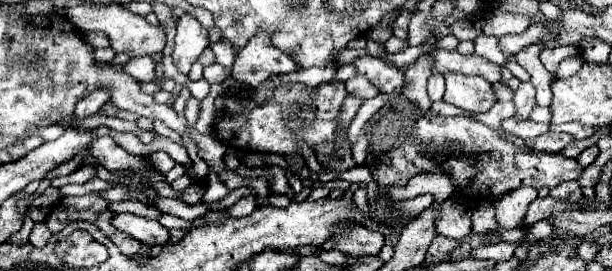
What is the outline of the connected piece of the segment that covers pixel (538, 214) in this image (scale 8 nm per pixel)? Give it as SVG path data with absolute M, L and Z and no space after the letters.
M551 196L537 198L535 202L531 202L531 206L529 206L527 214L525 214L525 226L533 226L535 222L543 220L547 212L555 212L555 210L569 210L569 204L561 202L561 200L555 200Z

